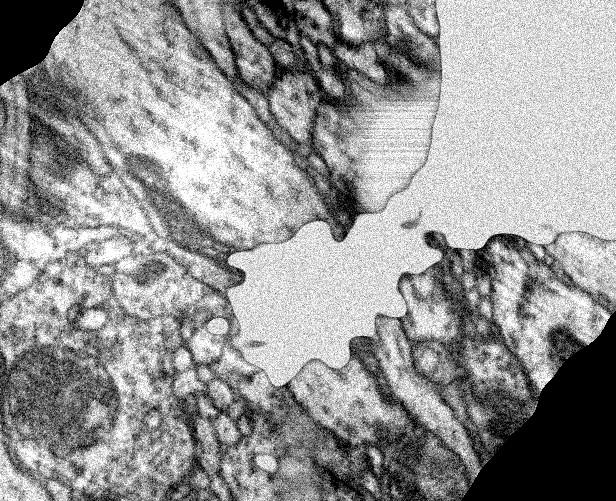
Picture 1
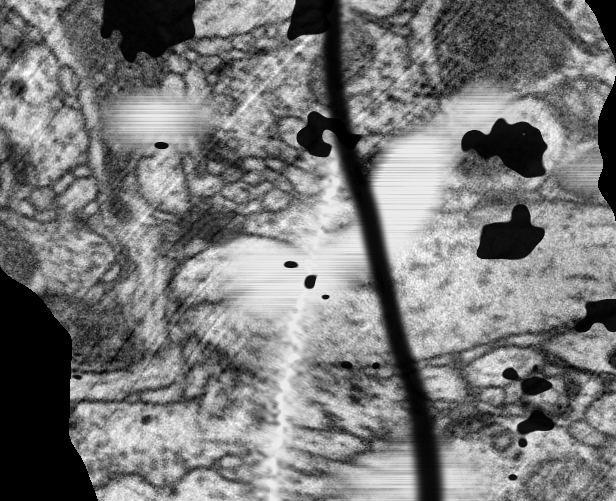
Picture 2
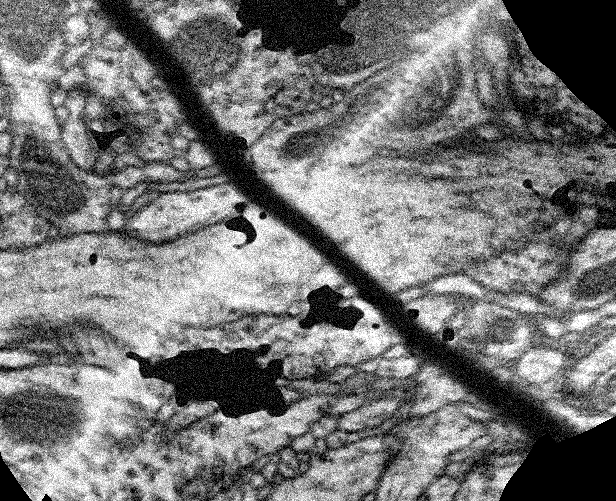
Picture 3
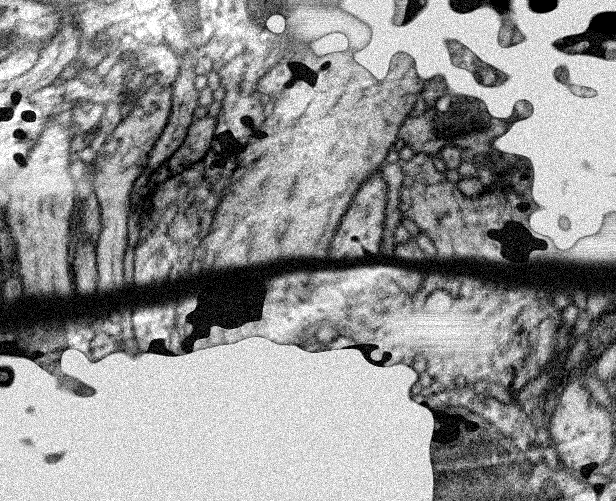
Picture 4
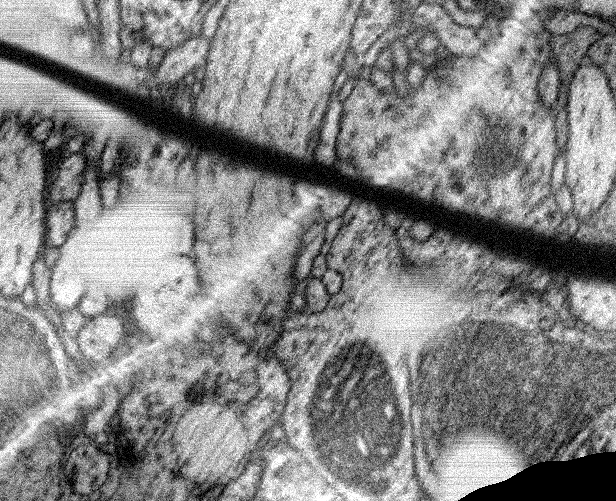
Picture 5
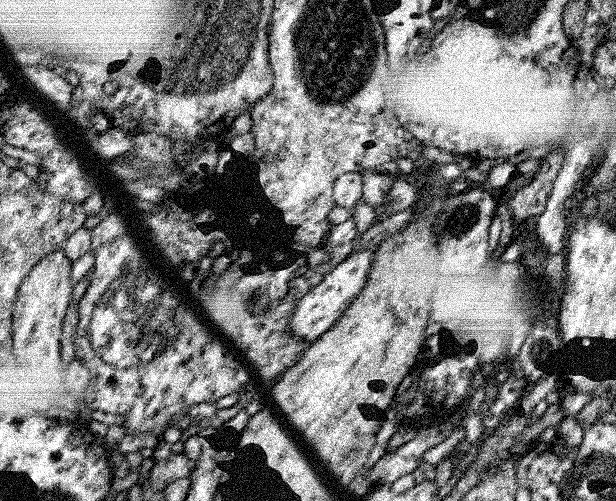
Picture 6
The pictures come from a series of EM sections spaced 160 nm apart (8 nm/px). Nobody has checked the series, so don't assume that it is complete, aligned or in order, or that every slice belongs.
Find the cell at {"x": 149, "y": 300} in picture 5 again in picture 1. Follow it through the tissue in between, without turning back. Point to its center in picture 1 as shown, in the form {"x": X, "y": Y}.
{"x": 256, "y": 65}

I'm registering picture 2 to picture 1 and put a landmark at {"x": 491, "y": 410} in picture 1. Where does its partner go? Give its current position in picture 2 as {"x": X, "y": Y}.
{"x": 121, "y": 427}

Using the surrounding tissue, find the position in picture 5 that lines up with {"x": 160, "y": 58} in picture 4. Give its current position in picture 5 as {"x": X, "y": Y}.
{"x": 84, "y": 39}

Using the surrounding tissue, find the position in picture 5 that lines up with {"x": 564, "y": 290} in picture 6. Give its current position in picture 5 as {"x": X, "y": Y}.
{"x": 36, "y": 250}

